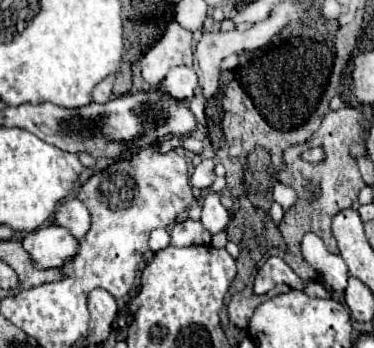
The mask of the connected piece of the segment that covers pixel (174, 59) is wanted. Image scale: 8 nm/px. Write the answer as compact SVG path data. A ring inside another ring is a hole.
M172 21L166 27L162 39L150 47L150 51L140 61L142 77L146 83L158 85L172 67L192 67L192 61L192 33Z

